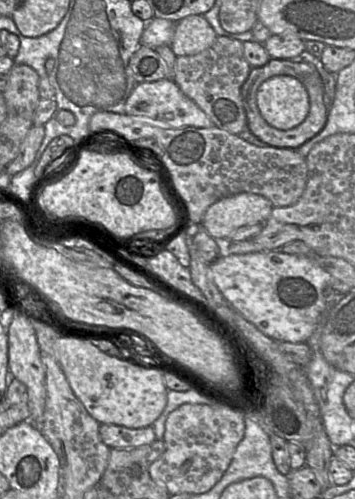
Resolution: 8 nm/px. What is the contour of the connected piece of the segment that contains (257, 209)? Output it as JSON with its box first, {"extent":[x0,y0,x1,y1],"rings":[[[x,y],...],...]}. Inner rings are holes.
{"extent":[201,193,273,240],"rings":[[[239,193],[214,202],[206,210],[201,226],[216,240],[227,238],[239,227],[265,223],[273,209],[265,197]]]}

